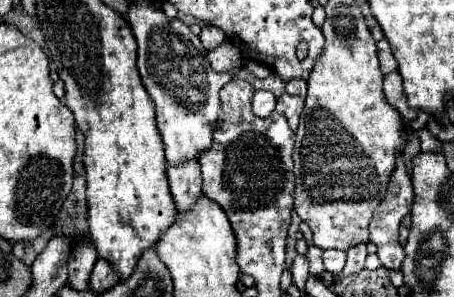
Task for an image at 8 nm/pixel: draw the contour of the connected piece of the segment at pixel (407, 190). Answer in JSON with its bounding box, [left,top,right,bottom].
[369,157,413,269]

